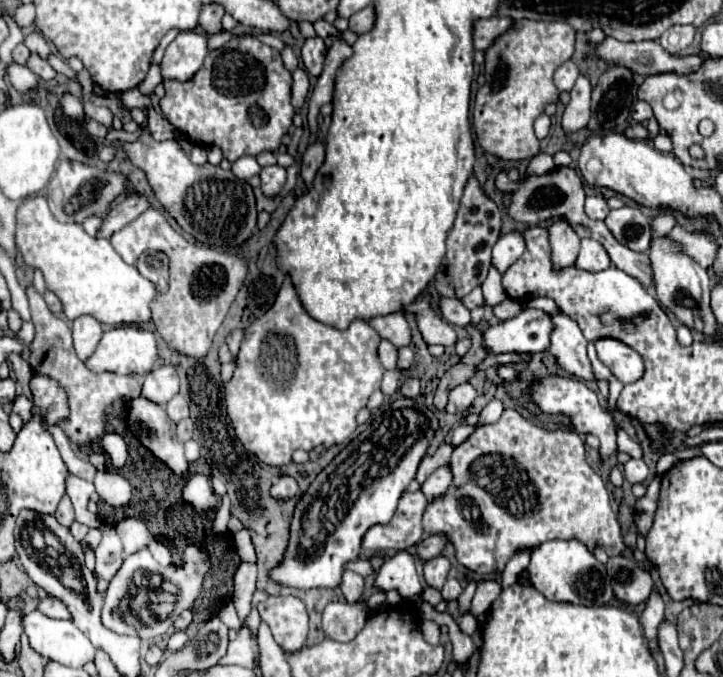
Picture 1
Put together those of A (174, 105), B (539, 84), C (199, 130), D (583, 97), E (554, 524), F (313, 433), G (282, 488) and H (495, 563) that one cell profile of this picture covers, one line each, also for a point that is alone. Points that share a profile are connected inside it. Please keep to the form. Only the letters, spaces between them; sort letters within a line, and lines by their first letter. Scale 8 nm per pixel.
A C
B
D
E H
F
G

